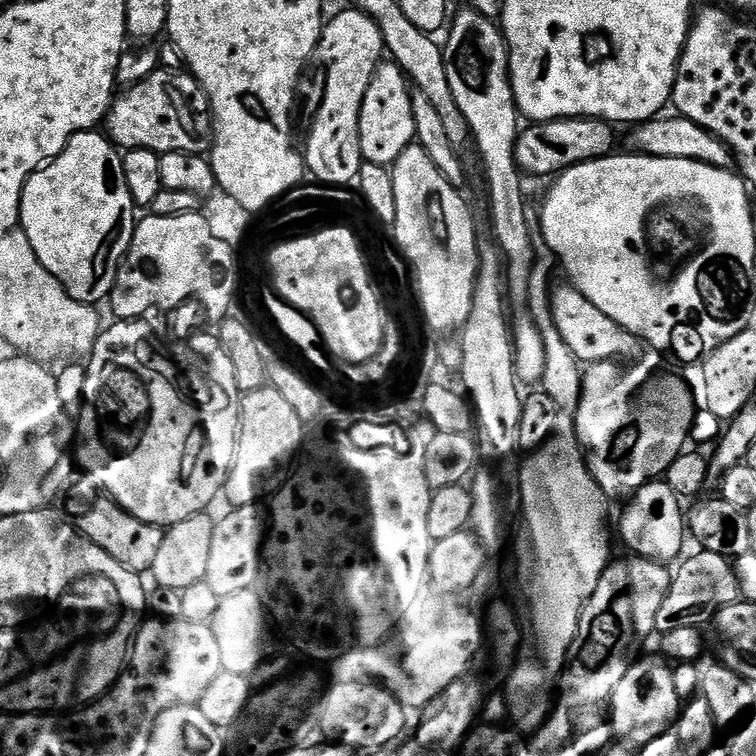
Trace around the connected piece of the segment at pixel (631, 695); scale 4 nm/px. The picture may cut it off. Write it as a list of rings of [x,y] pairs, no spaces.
[[[641,655],[630,666],[630,670],[626,670],[626,678],[618,682],[607,705],[609,708],[606,716],[610,721],[613,737],[636,750],[669,731],[682,711],[682,701],[674,691],[673,665],[663,655],[655,655]]]

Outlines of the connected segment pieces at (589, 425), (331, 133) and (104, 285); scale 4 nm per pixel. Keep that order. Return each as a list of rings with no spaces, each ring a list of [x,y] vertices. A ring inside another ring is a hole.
[[[602,360],[597,364],[587,365],[582,372],[580,405],[576,411],[576,437],[579,438],[580,446],[584,450],[584,459],[588,462],[588,469],[592,471],[592,476],[598,482],[600,489],[613,501],[620,499],[620,501],[623,501],[625,498],[631,498],[639,488],[646,486],[652,480],[663,477],[667,473],[670,462],[674,462],[674,458],[678,458],[689,443],[692,435],[692,423],[698,411],[698,405],[696,405],[695,398],[692,397],[691,390],[678,377],[648,376],[648,372],[644,368],[628,367],[632,366],[625,366],[623,363],[614,360]]]
[[[349,7],[325,23],[324,31],[314,56],[328,69],[324,72],[324,93],[308,132],[308,145],[302,148],[302,155],[309,173],[317,176],[319,183],[334,184],[359,174],[359,167],[366,163],[360,145],[360,115],[366,90],[374,78],[385,55],[384,39],[378,26],[358,9]]]
[[[100,130],[79,132],[69,138],[62,154],[38,168],[28,179],[20,199],[19,227],[26,234],[38,262],[58,278],[70,298],[83,304],[96,306],[99,300],[107,301],[111,297],[116,273],[128,253],[137,223],[138,209],[130,198],[130,186],[126,186],[121,149]]]

